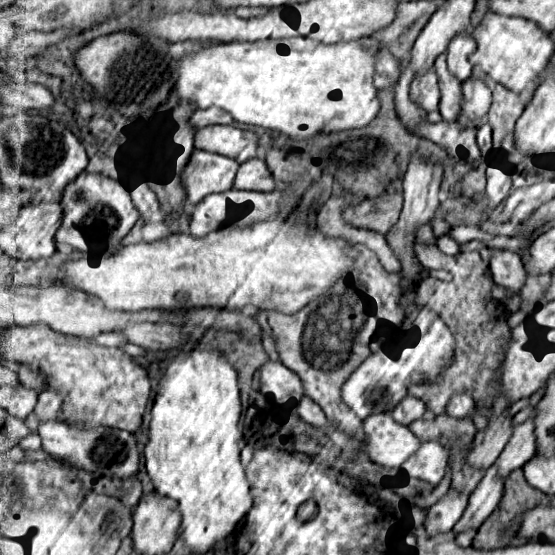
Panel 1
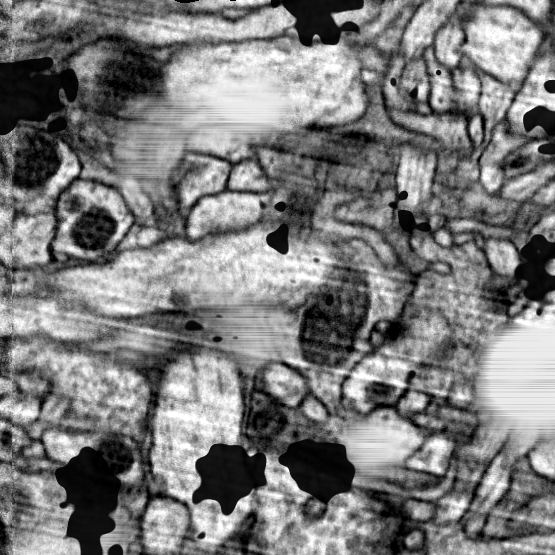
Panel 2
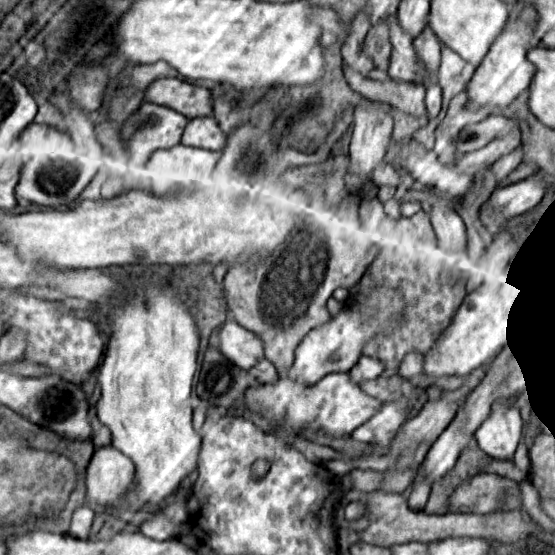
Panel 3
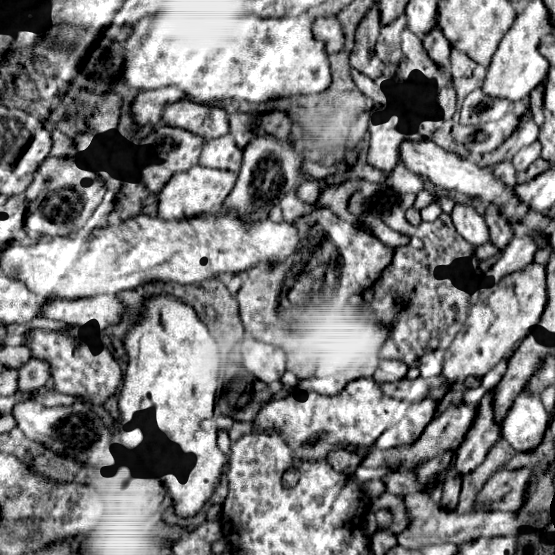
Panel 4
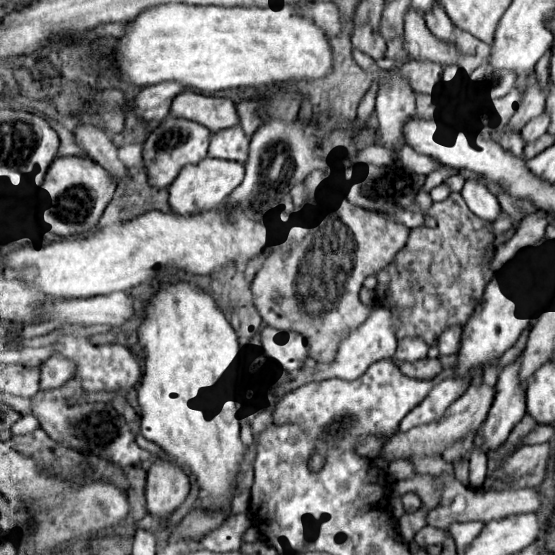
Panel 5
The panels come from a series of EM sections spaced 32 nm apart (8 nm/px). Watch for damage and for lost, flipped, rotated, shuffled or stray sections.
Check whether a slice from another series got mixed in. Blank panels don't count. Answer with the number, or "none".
none

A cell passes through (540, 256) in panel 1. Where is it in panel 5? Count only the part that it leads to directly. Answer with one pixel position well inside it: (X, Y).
(554, 164)

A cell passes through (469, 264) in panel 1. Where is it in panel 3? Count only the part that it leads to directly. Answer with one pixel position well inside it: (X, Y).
(433, 281)

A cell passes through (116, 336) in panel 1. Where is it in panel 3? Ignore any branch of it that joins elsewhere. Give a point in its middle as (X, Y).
(44, 293)

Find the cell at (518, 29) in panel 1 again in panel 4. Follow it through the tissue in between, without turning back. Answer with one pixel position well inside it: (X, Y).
(475, 17)

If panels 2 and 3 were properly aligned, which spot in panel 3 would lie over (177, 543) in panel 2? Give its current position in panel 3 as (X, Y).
(119, 496)

